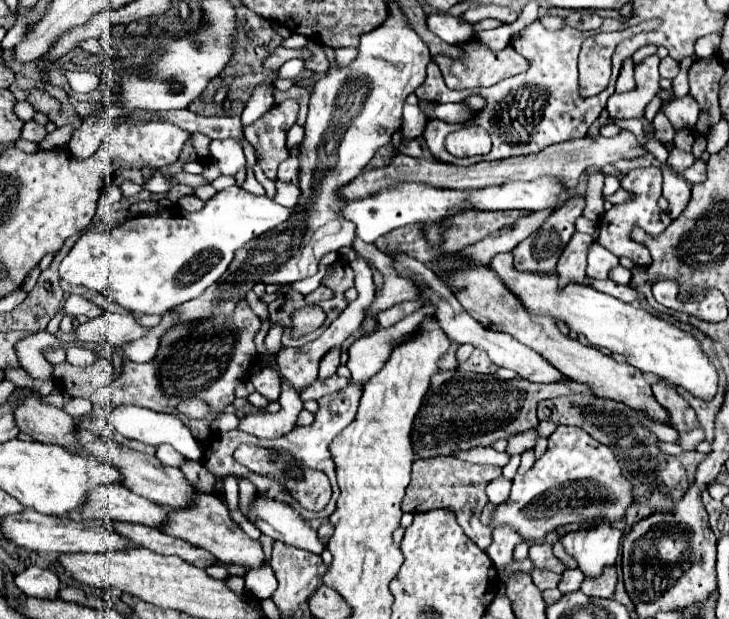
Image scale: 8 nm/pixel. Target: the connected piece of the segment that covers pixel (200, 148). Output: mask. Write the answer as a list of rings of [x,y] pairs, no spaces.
[[[195,133],[195,135],[193,135],[193,145],[195,145],[199,157],[203,157],[203,159],[209,157],[209,151],[207,151],[209,141],[211,141],[211,139],[209,139],[207,135],[201,135],[201,133]]]

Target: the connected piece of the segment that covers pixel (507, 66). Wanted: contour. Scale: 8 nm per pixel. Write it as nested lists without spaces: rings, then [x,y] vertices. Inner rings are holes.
[[[463,43],[461,49],[465,51],[465,59],[463,61],[453,61],[449,57],[435,57],[435,63],[439,65],[441,73],[443,73],[443,79],[445,79],[445,85],[449,89],[473,89],[473,87],[491,87],[495,83],[499,83],[501,79],[505,77],[511,77],[511,75],[517,75],[517,73],[523,73],[529,69],[529,61],[519,55],[513,47],[507,47],[503,49],[501,53],[489,53],[487,47],[481,47],[477,43]]]

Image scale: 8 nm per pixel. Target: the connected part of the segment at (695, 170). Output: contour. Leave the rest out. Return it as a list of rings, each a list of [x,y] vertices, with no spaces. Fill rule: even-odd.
[[[697,159],[693,167],[681,173],[681,177],[685,177],[689,183],[703,183],[707,179],[707,163],[703,159]]]

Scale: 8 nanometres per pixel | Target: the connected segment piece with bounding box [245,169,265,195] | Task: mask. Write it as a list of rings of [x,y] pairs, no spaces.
[[[247,169],[245,191],[249,191],[249,193],[255,193],[255,195],[263,195],[263,193],[265,193],[265,189],[259,185],[259,181],[255,179],[255,175],[253,175],[253,171],[251,171],[251,169]]]

